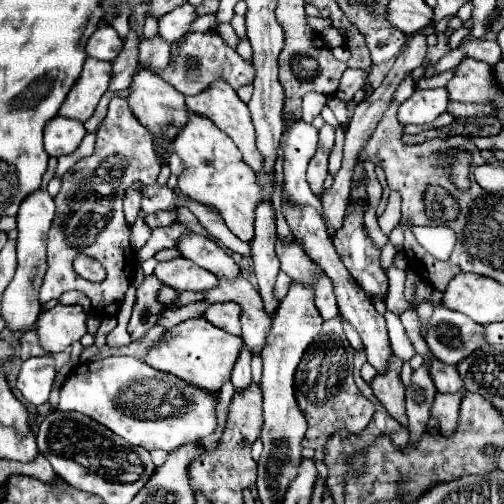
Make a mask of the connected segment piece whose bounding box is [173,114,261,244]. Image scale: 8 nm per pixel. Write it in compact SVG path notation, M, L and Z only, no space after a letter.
M189 114L187 126L173 140L173 150L185 162L185 170L179 174L181 194L199 204L215 208L223 216L227 228L239 240L251 244L255 232L255 208L261 204L261 186L257 184L257 174L249 168L249 164L245 164L233 140L207 118Z

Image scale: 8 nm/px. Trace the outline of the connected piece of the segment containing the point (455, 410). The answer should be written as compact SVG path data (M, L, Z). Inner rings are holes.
M465 390L457 392L457 394L437 394L431 414L441 422L441 432L445 436L453 436L453 430L457 428L457 420L459 420L459 404L465 396Z

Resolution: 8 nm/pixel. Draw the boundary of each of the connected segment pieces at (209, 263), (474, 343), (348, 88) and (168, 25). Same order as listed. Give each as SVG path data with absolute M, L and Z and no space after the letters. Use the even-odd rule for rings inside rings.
M187 234L179 242L179 252L183 252L185 258L193 260L201 268L213 272L217 278L235 280L241 274L241 268L235 264L235 260L211 238L199 234Z
M435 306L429 322L427 344L433 356L445 364L459 364L485 342L485 328L461 312Z
M347 68L343 78L341 78L341 84L339 84L339 90L337 90L337 98L349 102L353 98L353 94L357 90L361 90L367 82L367 76L369 72L367 70L355 70L355 68Z
M183 4L175 8L173 12L159 18L159 34L167 42L175 42L181 36L185 36L191 28L191 24L197 20L197 12L191 4Z

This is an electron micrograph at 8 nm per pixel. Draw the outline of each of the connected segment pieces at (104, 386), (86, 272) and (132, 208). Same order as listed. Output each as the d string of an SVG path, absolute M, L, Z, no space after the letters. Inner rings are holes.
M109 356L79 364L65 380L59 402L59 410L77 410L125 438L129 444L149 452L173 452L209 436L217 426L215 408L215 396L131 356Z
M79 252L77 258L73 260L73 268L78 275L92 282L103 281L106 277L102 265L84 252Z
M133 186L124 194L124 214L129 226L133 226L135 218L137 218L137 212L140 211L141 198L143 198L143 196L143 193L140 193L140 191L133 188Z

